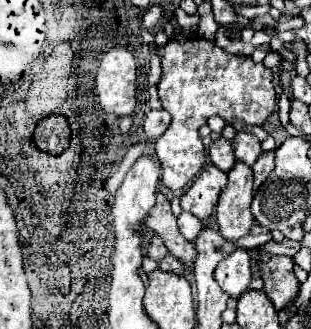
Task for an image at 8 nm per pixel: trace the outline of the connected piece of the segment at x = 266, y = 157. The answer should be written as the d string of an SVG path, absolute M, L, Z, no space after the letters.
M270 150L270 152L264 152L260 156L260 160L252 166L254 170L254 190L258 190L258 186L268 178L268 174L274 170L274 152L276 150Z

